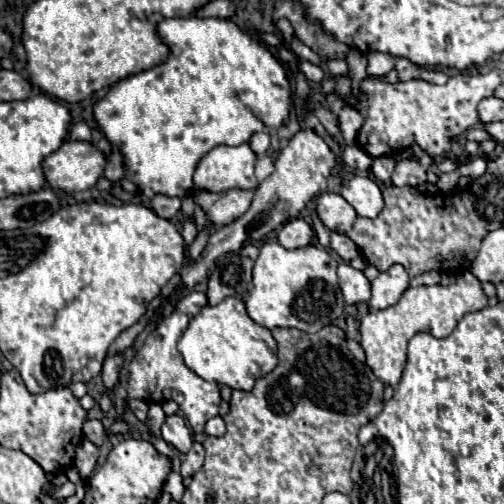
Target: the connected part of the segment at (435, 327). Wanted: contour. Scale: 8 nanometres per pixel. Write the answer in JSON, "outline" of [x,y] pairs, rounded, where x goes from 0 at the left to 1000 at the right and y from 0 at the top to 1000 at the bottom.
{"outline":[[[919,540],[895,567],[867,563],[867,567],[808,571],[784,607],[764,615],[736,615],[724,627],[724,639],[716,631],[712,683],[724,694],[724,718],[764,766],[784,770],[804,730],[812,671],[819,671],[827,659],[847,659],[859,663],[863,671],[887,671],[923,623],[946,619],[962,607],[966,607],[966,587],[958,583],[954,560],[935,540]]]}

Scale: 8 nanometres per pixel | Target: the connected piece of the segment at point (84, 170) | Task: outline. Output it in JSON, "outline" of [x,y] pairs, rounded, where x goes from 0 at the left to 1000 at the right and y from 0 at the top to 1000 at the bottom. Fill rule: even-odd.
{"outline":[[[129,278],[117,298],[101,302],[85,317],[85,345],[93,365],[105,377],[125,377],[125,381],[157,381],[185,373],[188,361],[204,349],[204,329],[208,329],[208,310],[181,290],[177,282],[149,282],[149,278]]]}

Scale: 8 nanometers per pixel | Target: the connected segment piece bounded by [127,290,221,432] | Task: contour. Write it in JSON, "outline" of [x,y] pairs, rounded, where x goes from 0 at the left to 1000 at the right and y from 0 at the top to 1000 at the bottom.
{"outline":[[[375,579],[363,587],[347,611],[347,619],[315,639],[315,647],[292,667],[284,690],[268,702],[268,710],[256,718],[256,750],[252,750],[252,782],[256,790],[280,790],[296,798],[323,798],[323,794],[347,794],[363,821],[375,829],[375,841],[383,857],[403,857],[407,837],[435,821],[435,762],[411,758],[395,750],[387,738],[379,738],[351,694],[351,675],[367,659],[371,643],[383,627],[395,623],[395,615],[411,607],[411,587],[403,579]]]}

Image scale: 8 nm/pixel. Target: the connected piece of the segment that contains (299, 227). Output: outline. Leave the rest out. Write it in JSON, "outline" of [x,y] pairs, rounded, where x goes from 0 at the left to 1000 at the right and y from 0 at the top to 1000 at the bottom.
{"outline":[[[585,433],[585,437],[573,437],[573,440],[558,452],[550,476],[554,476],[558,488],[565,488],[565,492],[573,492],[573,496],[581,496],[581,492],[601,492],[601,488],[613,488],[613,484],[617,484],[617,476],[621,476],[621,456],[617,456],[617,448],[613,448],[605,437]]]}

